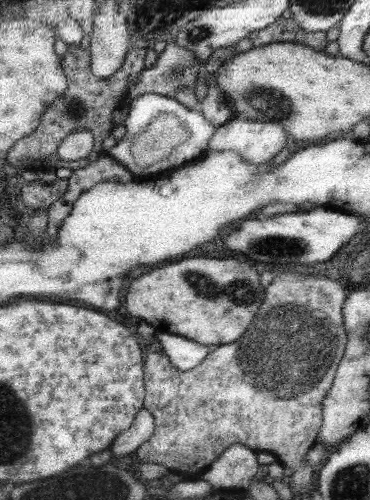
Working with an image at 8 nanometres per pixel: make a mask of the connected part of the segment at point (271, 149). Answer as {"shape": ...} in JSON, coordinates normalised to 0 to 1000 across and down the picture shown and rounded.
{"shape":[[[641,232],[578,260],[573,274],[562,280],[562,298],[641,302],[668,324],[711,328],[770,294],[770,262],[754,246],[673,242],[654,232]]]}

